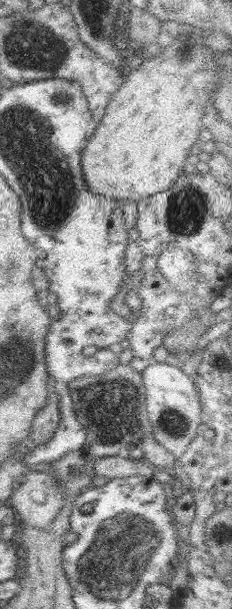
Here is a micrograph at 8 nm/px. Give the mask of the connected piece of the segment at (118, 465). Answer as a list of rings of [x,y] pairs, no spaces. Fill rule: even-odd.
[[[115,455],[95,457],[93,469],[96,476],[106,476],[113,480],[136,475],[152,477],[155,467],[143,458],[135,460],[128,455]]]

